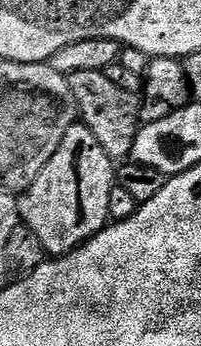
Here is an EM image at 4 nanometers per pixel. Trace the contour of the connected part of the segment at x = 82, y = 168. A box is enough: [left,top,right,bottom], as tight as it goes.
[20,124,114,258]

